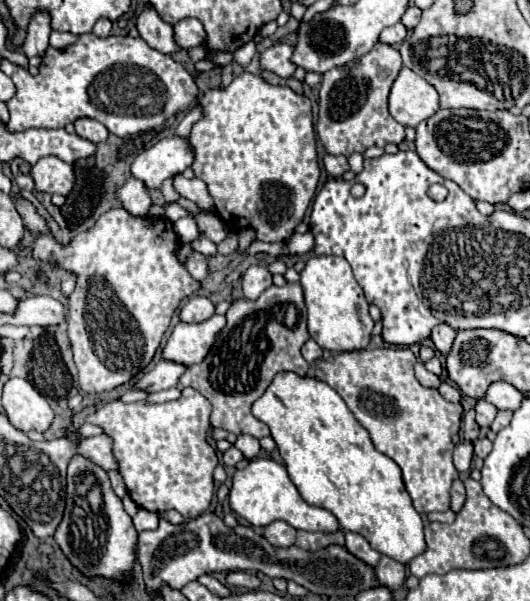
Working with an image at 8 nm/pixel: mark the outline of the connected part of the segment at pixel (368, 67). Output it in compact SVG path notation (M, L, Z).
M378 42L360 60L324 74L320 86L316 132L328 154L362 154L370 146L384 148L386 144L400 144L404 140L404 126L398 124L388 112L388 94L400 68L400 52L388 44Z

